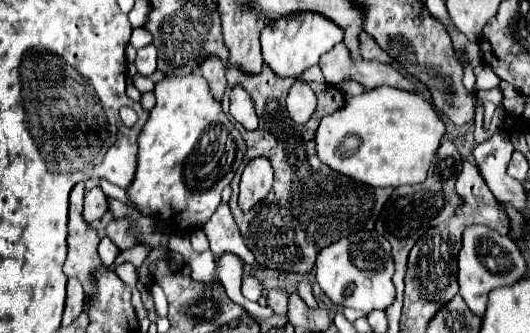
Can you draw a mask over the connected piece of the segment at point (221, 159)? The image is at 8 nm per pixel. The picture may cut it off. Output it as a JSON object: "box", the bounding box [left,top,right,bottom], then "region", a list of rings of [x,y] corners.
{"box":[127,73,245,229],"region":[[[199,73],[183,75],[183,77],[163,77],[155,83],[157,103],[149,113],[149,119],[139,135],[139,157],[137,157],[137,173],[127,189],[127,195],[133,205],[141,209],[143,215],[157,213],[155,217],[163,223],[169,223],[175,229],[187,229],[197,223],[205,223],[221,203],[221,191],[231,183],[237,167],[245,155],[245,139],[241,137],[237,123],[221,111],[221,103],[211,97],[211,89],[207,79]]]}

